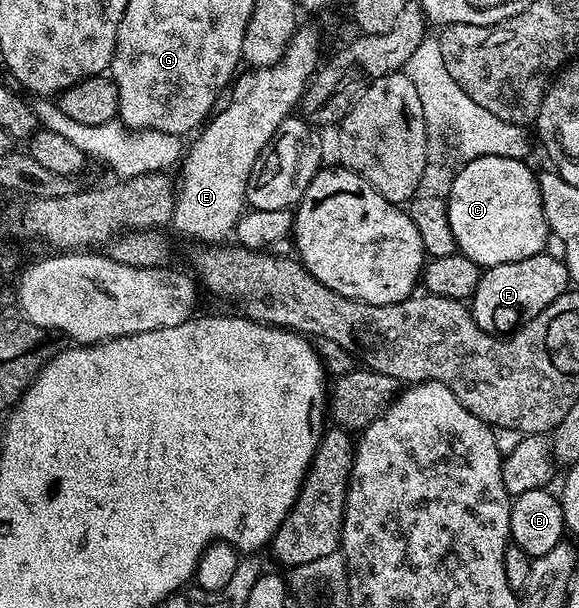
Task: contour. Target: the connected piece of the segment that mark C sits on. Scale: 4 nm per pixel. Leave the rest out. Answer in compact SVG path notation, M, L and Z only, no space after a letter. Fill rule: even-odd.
M477 157L464 161L457 177L449 184L447 203L451 220L451 234L455 234L457 251L471 258L471 262L481 265L482 269L499 266L507 262L519 262L523 258L540 256L544 253L545 243L551 235L549 223L543 214L543 202L539 198L537 172L528 168L525 160L501 157Z

